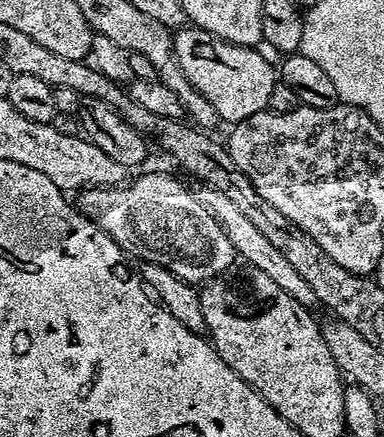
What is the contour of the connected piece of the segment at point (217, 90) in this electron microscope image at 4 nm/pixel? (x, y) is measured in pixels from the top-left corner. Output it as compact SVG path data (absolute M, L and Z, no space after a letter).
M193 24L179 29L174 34L174 55L184 76L188 76L188 80L197 88L200 96L204 96L204 100L208 100L208 104L216 108L219 119L227 124L248 120L248 116L256 116L256 112L269 107L272 88L276 81L276 66L275 63L273 66L260 51L261 49L253 46L237 46L226 42L223 38L212 36L207 30L199 30Z

